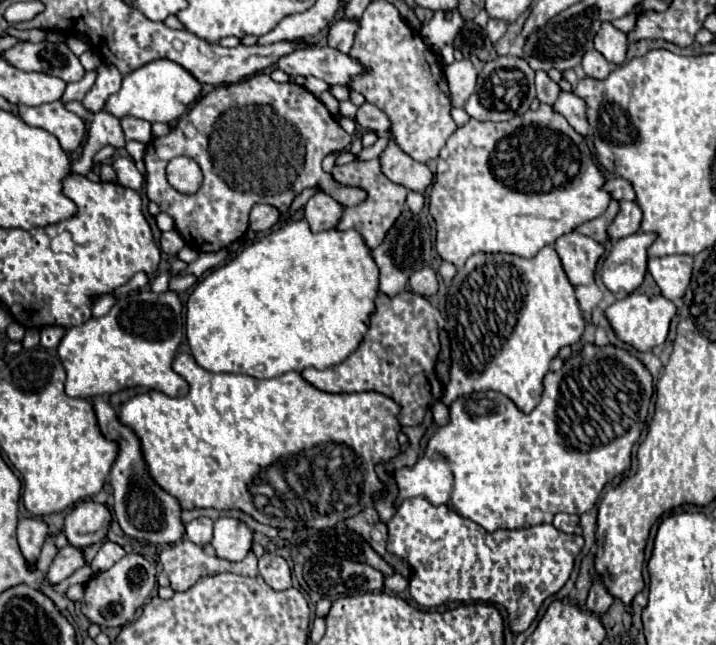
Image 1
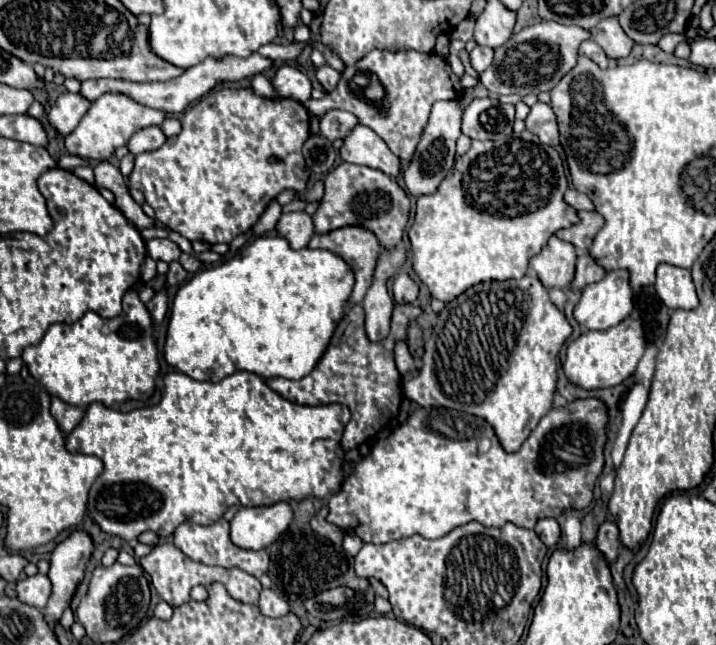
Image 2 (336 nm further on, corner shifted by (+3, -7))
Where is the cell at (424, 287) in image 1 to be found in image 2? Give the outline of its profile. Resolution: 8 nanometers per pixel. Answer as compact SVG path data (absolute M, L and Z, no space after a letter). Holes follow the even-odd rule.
M399 273L393 281L393 299L397 303L413 303L419 295L419 287L407 273Z

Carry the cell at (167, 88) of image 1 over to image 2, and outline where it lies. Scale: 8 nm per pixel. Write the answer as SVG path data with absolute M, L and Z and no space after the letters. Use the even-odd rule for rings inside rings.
M117 93L101 95L101 99L91 103L89 111L75 127L75 131L71 131L65 137L65 149L71 155L79 155L87 161L107 161L117 147L127 145L129 137L135 131L151 125L161 125L163 119L165 115L161 115L161 111L153 111L151 107L141 107L139 103L133 103L133 99L129 99L127 95L117 95Z

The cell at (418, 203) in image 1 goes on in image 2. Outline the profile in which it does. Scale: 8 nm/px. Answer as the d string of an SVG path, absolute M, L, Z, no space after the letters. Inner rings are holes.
M341 163L323 181L325 181L325 195L319 203L319 209L313 213L315 233L323 235L353 225L375 233L383 249L393 249L401 243L403 231L409 221L409 199L395 179L371 167Z

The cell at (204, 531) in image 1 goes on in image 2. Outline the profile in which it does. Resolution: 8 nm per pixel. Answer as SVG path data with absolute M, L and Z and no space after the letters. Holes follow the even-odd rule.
M223 517L213 523L213 525L197 525L197 523L181 523L175 533L173 533L173 543L177 549L181 549L189 559L205 563L205 565L219 565L219 567L241 567L243 571L261 577L263 573L267 573L269 567L269 553L265 549L259 551L251 551L251 549L241 549L237 547L231 537L229 537L229 521L225 521Z

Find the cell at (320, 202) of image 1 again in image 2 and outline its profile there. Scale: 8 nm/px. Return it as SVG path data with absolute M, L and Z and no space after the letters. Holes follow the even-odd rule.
M305 211L283 213L275 225L275 231L279 237L287 239L291 249L303 249L313 235L313 219Z

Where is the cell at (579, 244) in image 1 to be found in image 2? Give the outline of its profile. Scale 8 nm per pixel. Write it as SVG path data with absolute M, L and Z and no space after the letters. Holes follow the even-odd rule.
M551 237L549 243L529 261L529 269L535 271L543 287L569 287L575 271L575 247L557 237Z

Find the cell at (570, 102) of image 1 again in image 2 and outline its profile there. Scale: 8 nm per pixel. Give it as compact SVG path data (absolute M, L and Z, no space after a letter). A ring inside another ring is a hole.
M535 103L525 119L525 127L539 137L545 145L559 145L559 131L557 131L557 119L553 115L553 109L547 103Z

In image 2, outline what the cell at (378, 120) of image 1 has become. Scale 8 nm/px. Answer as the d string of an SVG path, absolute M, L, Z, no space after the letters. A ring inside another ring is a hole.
M333 109L329 113L325 113L321 117L321 123L319 123L319 135L329 139L329 141L335 141L335 139L343 139L345 135L349 135L349 131L357 125L357 117L349 111L341 111L341 109Z

